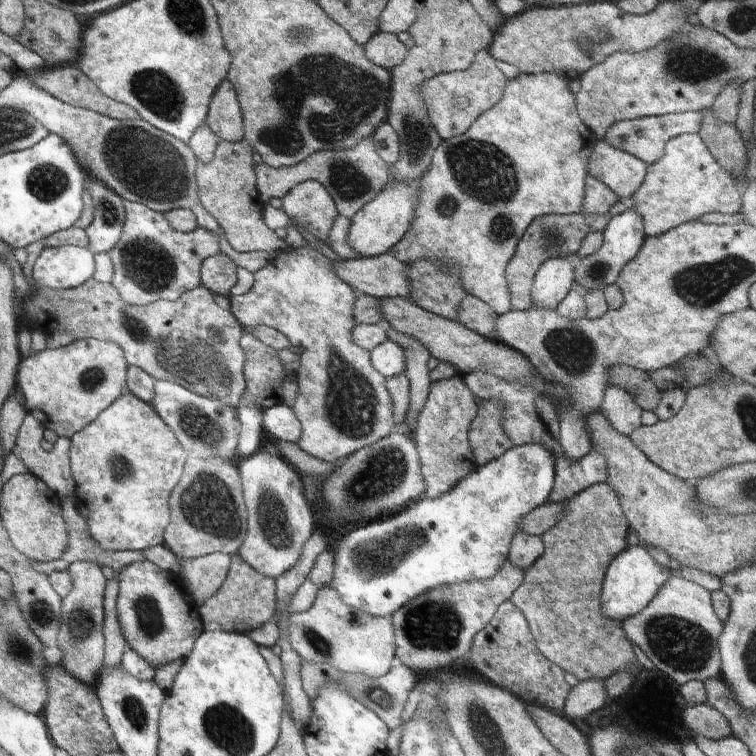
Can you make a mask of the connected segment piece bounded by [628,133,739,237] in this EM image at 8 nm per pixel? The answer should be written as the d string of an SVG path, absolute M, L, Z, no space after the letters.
M684 133L668 140L664 156L647 165L644 182L628 203L642 215L646 237L653 237L702 214L738 213L739 187L729 170L710 154L698 133Z

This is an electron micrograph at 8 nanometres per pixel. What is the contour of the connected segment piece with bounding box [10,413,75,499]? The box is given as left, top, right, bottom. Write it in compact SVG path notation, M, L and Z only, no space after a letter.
M26 413L24 420L22 421L21 427L19 428L19 433L12 447L12 452L16 455L27 467L27 470L34 476L43 480L50 490L56 492L56 495L61 499L64 497L71 498L75 491L75 480L73 479L73 474L71 473L71 466L69 463L69 450L71 440L58 437L55 443L53 443L52 450L45 451L40 446L40 440L43 439L43 432L45 429L43 426L32 416L30 413Z

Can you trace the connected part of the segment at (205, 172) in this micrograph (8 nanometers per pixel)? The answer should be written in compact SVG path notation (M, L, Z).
M220 141L214 160L210 164L199 162L196 165L197 191L202 206L214 216L235 251L266 251L275 259L281 252L290 249L290 246L266 226L263 219L264 202L256 188L257 178L253 166L252 146L242 142Z

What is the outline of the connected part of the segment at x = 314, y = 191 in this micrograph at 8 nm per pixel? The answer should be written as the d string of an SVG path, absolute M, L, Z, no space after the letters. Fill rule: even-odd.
M304 181L290 190L289 194L285 194L281 200L283 211L293 221L327 244L325 238L339 212L323 184Z

